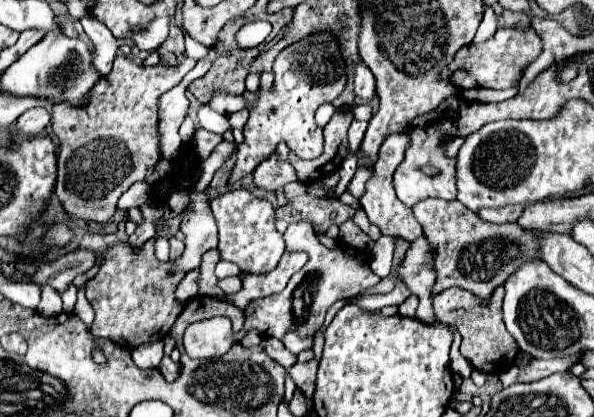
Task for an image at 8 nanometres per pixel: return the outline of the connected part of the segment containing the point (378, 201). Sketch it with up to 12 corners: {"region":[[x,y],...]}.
{"region":[[387,136],[359,198],[382,235],[411,243],[423,231],[397,200],[393,174],[407,136]]}

